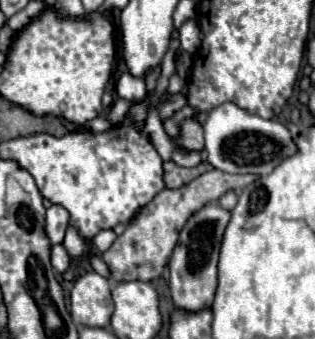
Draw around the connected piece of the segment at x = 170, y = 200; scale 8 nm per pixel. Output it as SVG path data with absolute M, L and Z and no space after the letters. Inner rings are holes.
M211 170L199 178L195 178L189 186L179 188L179 190L169 190L165 188L163 192L159 192L155 196L155 200L151 200L151 204L143 206L137 216L135 222L127 224L125 232L113 242L113 246L101 254L101 258L105 260L105 264L111 270L111 276L115 282L123 282L123 280L143 280L149 282L153 278L159 278L171 258L171 252L177 244L179 232L185 226L185 222L189 220L189 216L199 210L201 206L207 204L207 200L217 200L223 192L227 190L235 190L235 188L247 188L247 184L255 182L259 176L235 176L235 174L227 174L227 172L219 172L219 170Z

